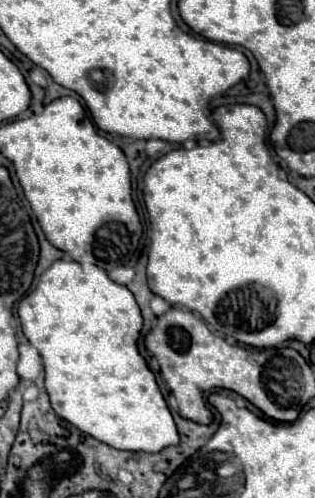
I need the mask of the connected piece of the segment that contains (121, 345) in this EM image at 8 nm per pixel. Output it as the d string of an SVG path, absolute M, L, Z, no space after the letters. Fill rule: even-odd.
M56 260L40 276L36 288L20 300L18 316L24 336L44 360L46 390L52 408L62 420L118 450L160 452L162 448L180 442L176 422L158 388L156 376L138 352L142 314L134 294L126 286L110 280L106 270L100 266L84 268L74 260Z

